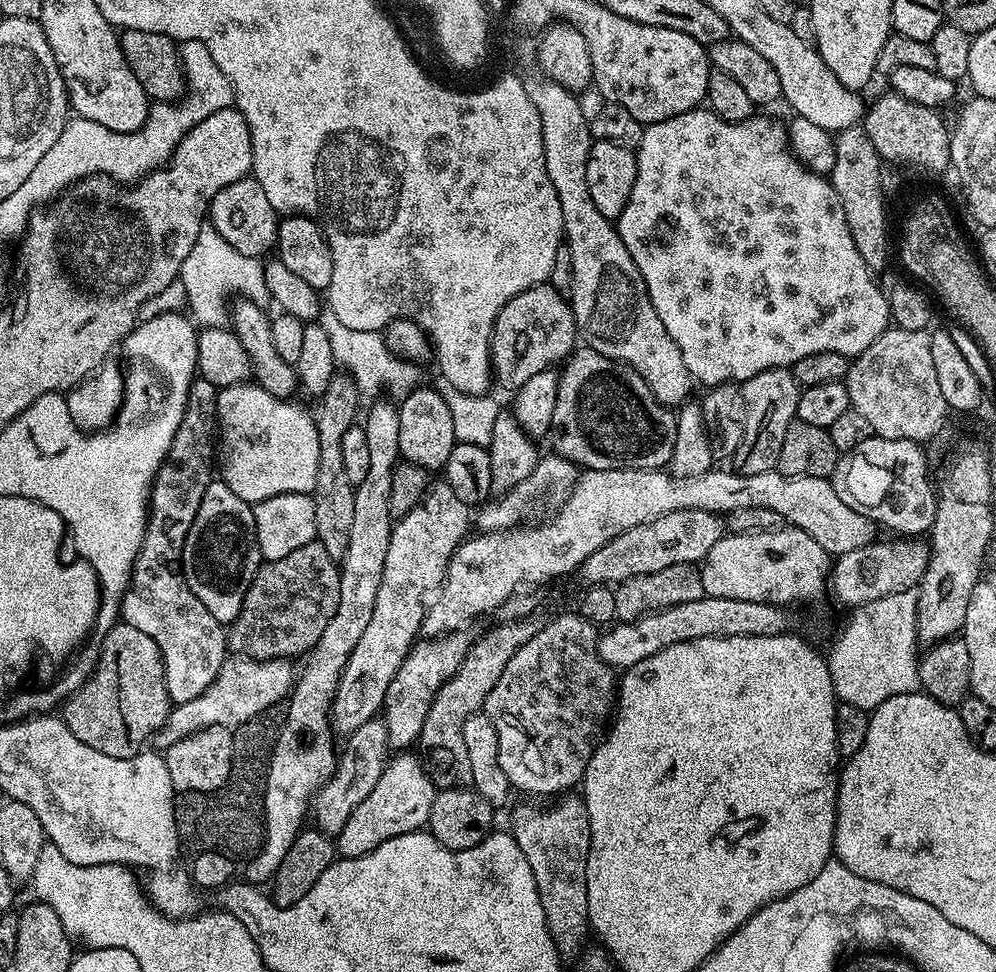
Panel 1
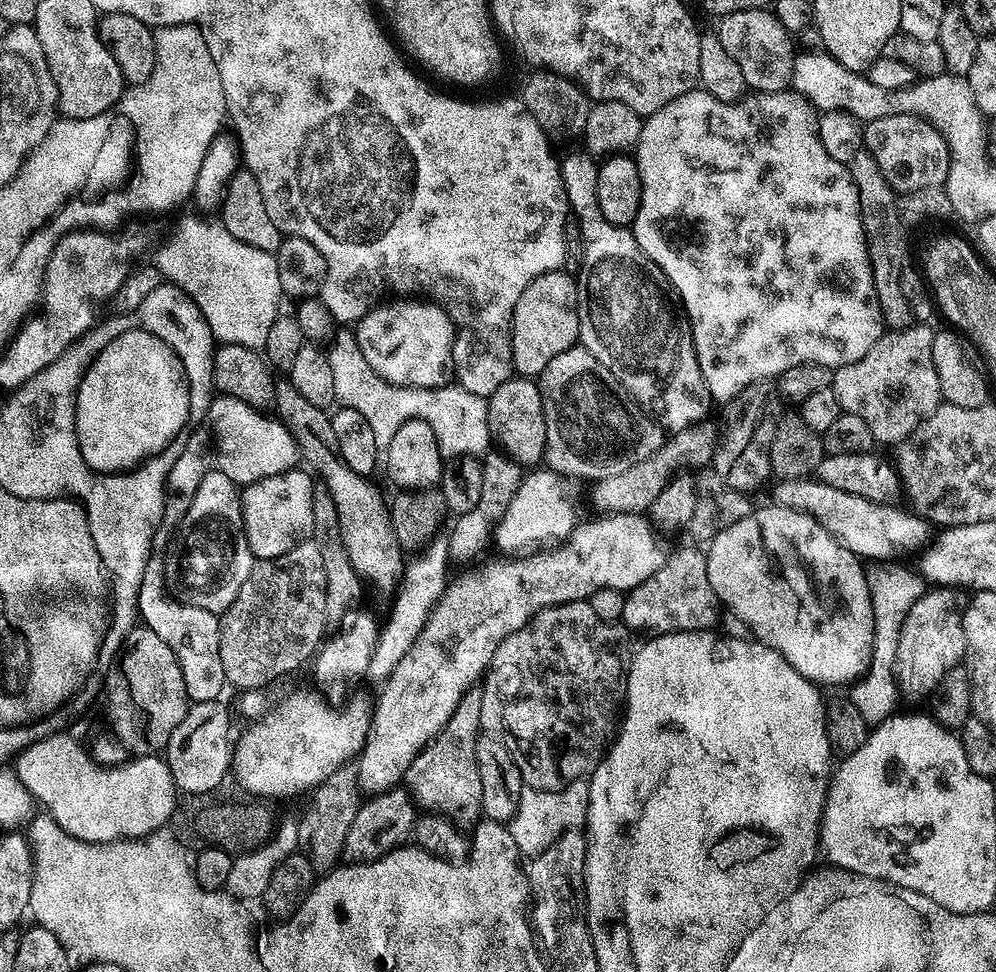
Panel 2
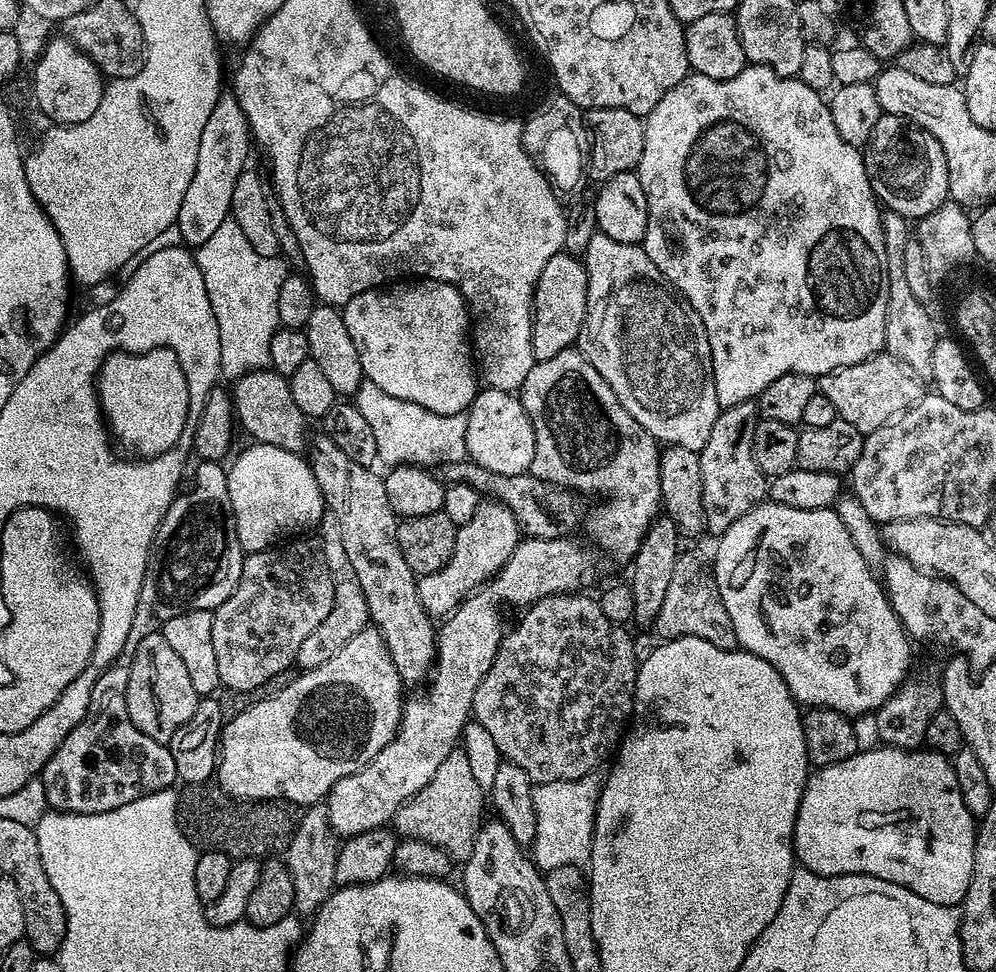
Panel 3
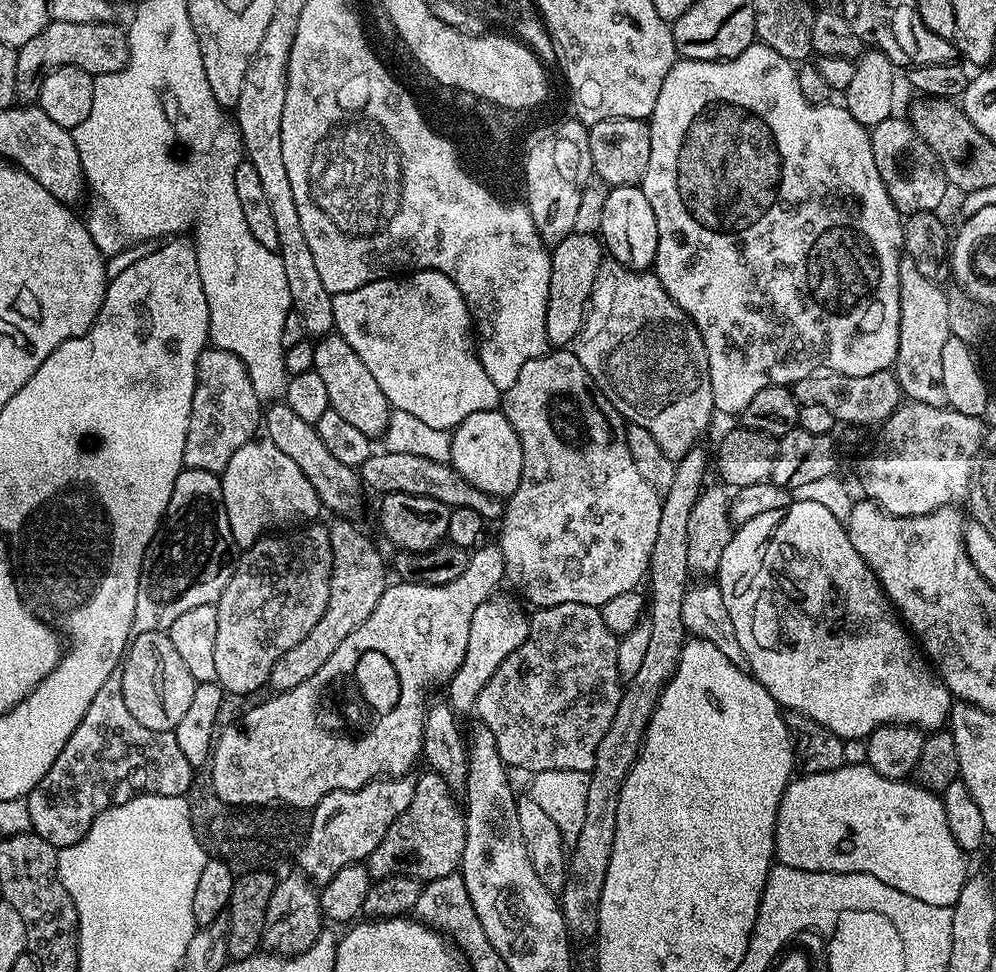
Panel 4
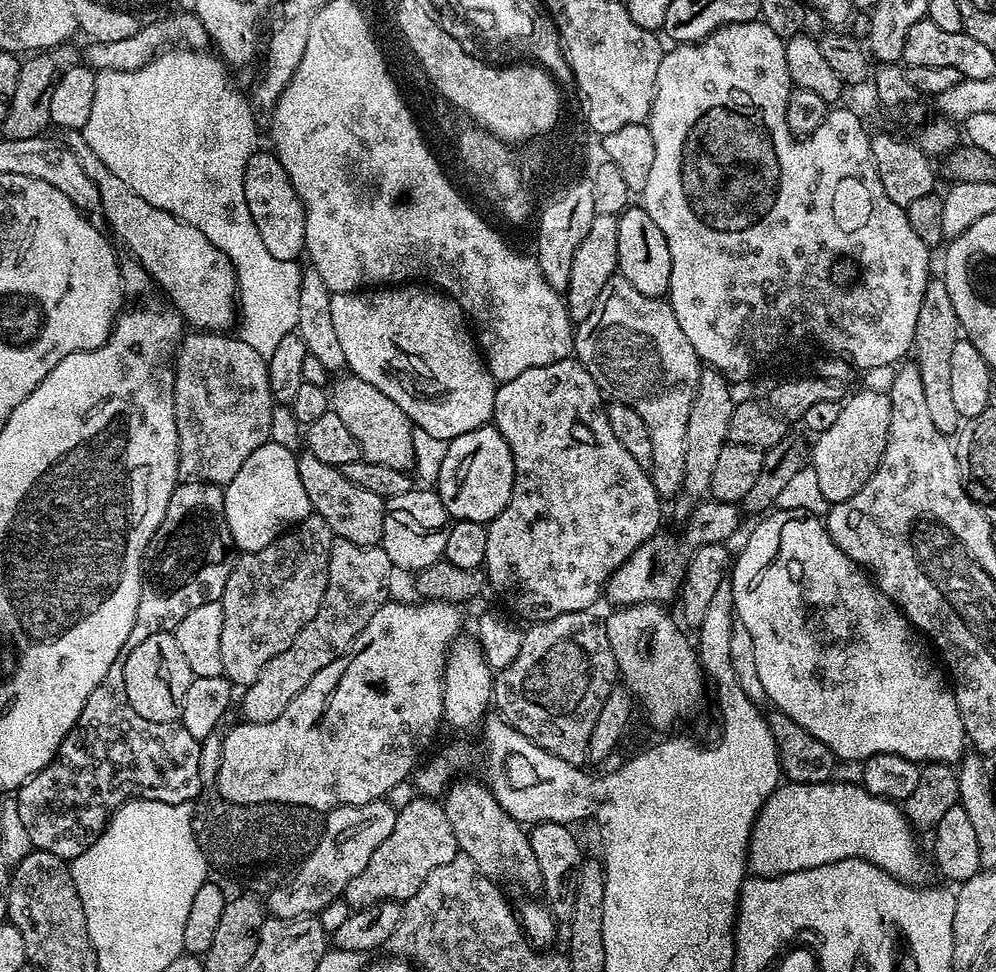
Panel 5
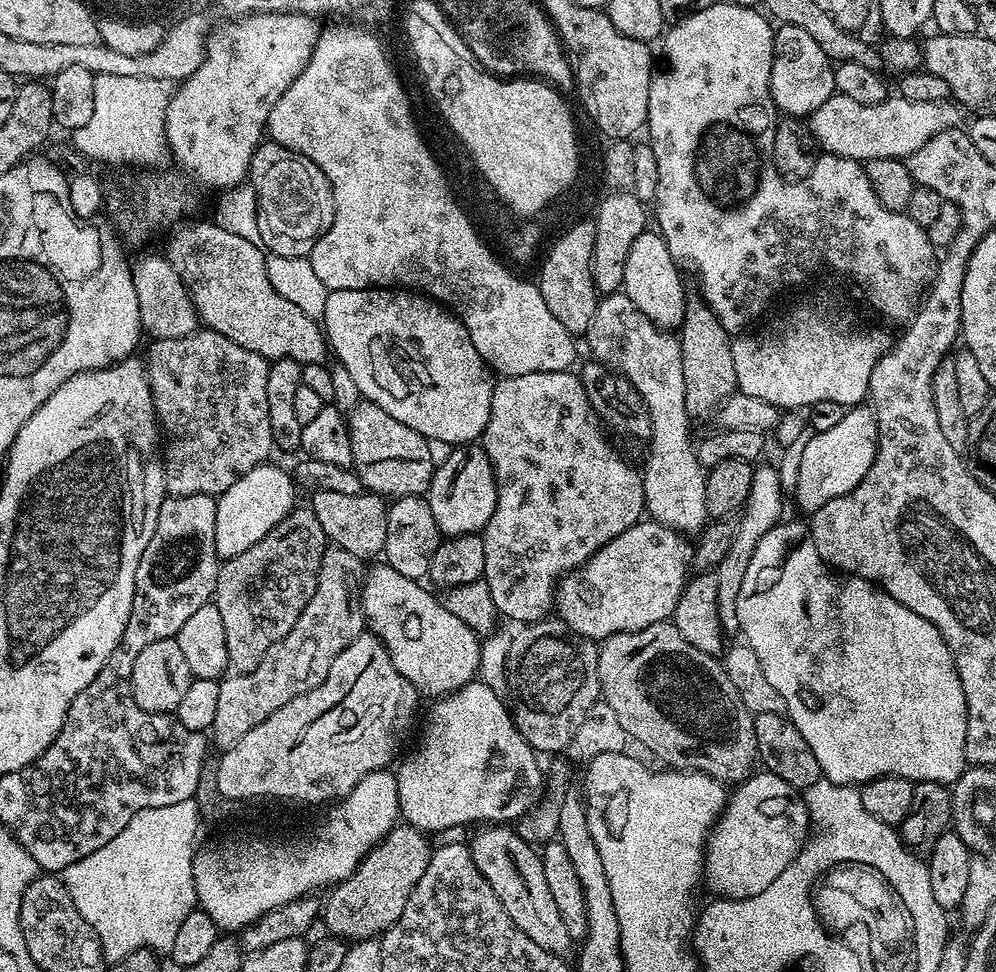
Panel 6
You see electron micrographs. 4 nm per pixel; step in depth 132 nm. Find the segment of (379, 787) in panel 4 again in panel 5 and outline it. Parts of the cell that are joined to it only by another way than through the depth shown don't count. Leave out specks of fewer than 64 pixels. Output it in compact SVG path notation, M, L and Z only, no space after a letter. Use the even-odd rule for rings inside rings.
M387 799L371 800L362 806L342 806L334 808L323 817L324 832L318 846L291 873L290 878L277 883L266 899L269 917L298 918L316 916L324 907L343 897L346 886L353 878L358 878L370 862L374 850L386 842L390 830L394 830L397 809Z

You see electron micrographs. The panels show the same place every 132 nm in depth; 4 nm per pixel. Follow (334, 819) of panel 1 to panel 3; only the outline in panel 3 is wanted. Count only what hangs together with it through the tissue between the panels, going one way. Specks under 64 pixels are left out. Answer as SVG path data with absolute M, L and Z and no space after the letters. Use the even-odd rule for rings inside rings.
M323 803L305 807L296 827L296 833L292 835L292 841L288 843L282 856L290 870L290 878L294 882L294 908L297 913L315 913L337 887L335 882L337 849L338 837L328 821L327 807Z

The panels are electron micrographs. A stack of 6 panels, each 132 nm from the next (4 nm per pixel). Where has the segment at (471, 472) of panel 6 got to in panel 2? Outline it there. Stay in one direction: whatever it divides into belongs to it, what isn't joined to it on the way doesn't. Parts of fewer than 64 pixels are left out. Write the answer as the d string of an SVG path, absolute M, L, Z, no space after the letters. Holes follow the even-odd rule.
M513 378L502 382L494 394L487 397L488 426L491 439L498 443L499 451L521 466L536 466L544 459L546 446L546 418L542 410L540 386L532 378Z

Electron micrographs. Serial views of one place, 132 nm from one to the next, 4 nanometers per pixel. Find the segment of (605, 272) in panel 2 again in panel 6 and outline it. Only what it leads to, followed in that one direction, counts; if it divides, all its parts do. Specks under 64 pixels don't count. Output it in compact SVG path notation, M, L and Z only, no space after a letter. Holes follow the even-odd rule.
M623 291L605 295L594 310L594 318L590 322L586 333L588 348L595 361L608 365L623 379L629 380L642 394L648 407L652 434L648 448L648 461L642 467L644 478L644 506L647 515L657 520L662 526L673 528L681 534L696 534L709 523L710 517L706 510L706 470L698 462L694 439L688 433L690 417L686 410L686 382L682 382L682 350L680 341L671 331L665 330L655 324L634 302L625 296Z

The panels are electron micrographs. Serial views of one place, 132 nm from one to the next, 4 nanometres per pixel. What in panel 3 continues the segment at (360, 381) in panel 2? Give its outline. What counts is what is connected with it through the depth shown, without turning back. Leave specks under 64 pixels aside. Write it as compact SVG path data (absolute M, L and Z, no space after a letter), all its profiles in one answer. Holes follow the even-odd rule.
M363 383L354 393L354 403L366 417L366 422L374 429L374 439L378 445L378 460L384 466L414 464L417 466L439 466L450 462L462 462L468 459L466 450L466 426L468 417L465 413L434 414L426 406L414 402L402 402L378 386Z

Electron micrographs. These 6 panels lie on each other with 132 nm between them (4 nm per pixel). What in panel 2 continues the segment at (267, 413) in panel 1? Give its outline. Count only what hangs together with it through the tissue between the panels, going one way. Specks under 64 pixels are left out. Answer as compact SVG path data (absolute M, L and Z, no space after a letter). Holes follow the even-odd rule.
M217 395L208 407L206 423L214 441L218 471L226 474L226 478L230 478L230 482L237 486L247 486L263 476L287 471L298 460L296 443L286 426L279 419L272 417L271 420L268 414L251 408L246 402L238 402L238 398Z

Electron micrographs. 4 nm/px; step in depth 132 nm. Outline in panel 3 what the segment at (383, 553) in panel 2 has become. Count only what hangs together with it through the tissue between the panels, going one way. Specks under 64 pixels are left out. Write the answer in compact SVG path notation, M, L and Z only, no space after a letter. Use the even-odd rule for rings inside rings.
M320 430L316 436L311 437L310 443L306 449L306 459L312 465L312 473L318 482L318 490L322 490L324 495L324 507L327 511L334 514L334 518L338 518L338 530L342 534L342 547L346 549L346 554L350 558L350 566L354 566L354 574L358 574L358 586L362 586L362 594L366 594L366 606L368 607L368 618L371 627L377 628L382 634L382 638L386 642L386 650L390 650L390 658L394 662L394 666L398 670L401 681L405 685L420 684L423 685L429 679L432 666L436 662L436 634L437 629L434 627L433 617L429 616L422 606L422 602L418 598L418 590L416 589L416 581L418 579L416 573L410 570L410 566L406 566L406 558L402 554L402 550L398 546L398 538L396 537L396 525L398 517L396 512L390 506L390 498L386 498L386 486L384 485L384 476L376 473L369 465L359 464L350 458L346 458L346 454L342 454L342 450L338 450L338 446L334 446L334 442L329 438L328 433Z

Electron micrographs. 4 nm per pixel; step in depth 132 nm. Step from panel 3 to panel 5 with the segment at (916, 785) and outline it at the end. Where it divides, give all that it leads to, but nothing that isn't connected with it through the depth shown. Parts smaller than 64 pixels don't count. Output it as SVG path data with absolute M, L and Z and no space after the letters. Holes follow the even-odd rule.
M829 782L827 784L781 783L771 789L757 814L748 843L746 868L752 876L781 876L798 870L810 870L831 864L835 860L865 860L878 866L895 880L920 886L925 883L928 868L920 857L917 833L899 803L878 798L856 782Z

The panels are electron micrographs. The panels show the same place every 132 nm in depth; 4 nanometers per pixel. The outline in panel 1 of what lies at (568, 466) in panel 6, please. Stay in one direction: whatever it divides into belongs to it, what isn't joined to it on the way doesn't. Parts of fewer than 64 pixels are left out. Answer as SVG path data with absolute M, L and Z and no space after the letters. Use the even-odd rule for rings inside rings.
M587 346L573 351L559 373L558 398L554 402L554 418L550 441L555 455L571 461L584 470L618 470L619 468L663 469L674 454L676 412L659 404L646 382L629 364L606 358Z

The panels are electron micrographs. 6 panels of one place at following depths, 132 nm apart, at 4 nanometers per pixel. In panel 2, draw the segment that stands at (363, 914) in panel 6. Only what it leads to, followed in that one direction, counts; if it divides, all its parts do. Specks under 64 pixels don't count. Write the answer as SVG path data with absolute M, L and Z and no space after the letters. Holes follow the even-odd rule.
M474 686L462 702L458 702L454 714L450 714L450 722L446 722L418 758L410 762L410 770L406 770L402 781L417 809L433 816L444 816L461 830L471 829L482 816L482 778L478 774L476 757L476 743L482 734L481 714L482 694L480 688Z

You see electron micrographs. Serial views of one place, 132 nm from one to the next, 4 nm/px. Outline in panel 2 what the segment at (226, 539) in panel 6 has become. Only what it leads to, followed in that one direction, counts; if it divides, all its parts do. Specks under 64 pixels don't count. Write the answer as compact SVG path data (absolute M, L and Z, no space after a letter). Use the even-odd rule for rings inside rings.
M280 471L272 476L263 476L240 492L240 509L244 515L246 542L256 560L278 558L286 554L286 550L290 550L296 544L304 543L313 535L314 480L307 471L304 471L305 473L296 471Z

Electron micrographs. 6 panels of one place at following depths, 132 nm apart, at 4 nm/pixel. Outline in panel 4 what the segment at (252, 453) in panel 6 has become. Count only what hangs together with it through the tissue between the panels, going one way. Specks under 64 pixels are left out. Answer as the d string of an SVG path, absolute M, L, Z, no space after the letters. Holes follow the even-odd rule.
M209 346L198 360L190 430L186 430L184 468L223 473L224 467L261 431L262 403L254 394L246 366L232 353Z

